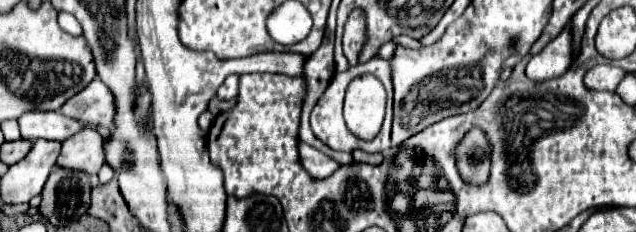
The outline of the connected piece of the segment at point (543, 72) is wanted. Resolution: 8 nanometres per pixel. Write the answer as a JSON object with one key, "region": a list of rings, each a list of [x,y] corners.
{"region":[[[572,23],[566,25],[566,29],[552,39],[538,55],[534,55],[526,65],[526,75],[532,81],[546,81],[562,75],[570,63],[572,55],[572,35],[570,35]]]}

